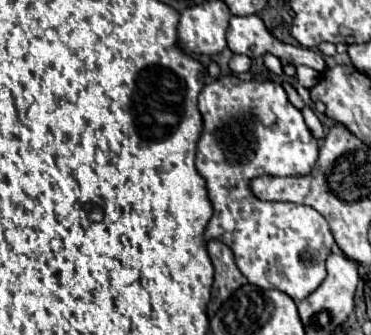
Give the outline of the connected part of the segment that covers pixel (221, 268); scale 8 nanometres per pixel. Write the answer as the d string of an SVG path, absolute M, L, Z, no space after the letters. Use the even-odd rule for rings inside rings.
M209 240L207 250L211 256L211 262L215 266L215 282L211 290L211 302L209 302L209 314L213 316L219 306L243 284L247 284L247 278L239 272L235 266L233 252L219 240Z

